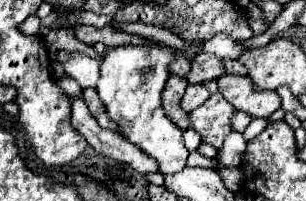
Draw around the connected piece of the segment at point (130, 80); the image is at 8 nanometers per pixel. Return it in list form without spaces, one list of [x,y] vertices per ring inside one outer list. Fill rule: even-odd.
[[[107,47],[101,61],[101,77],[97,81],[97,93],[107,107],[109,117],[119,125],[119,133],[135,143],[141,151],[157,159],[163,175],[177,173],[185,167],[189,151],[183,145],[181,129],[165,115],[161,93],[171,75],[169,63],[175,59],[173,47]]]

